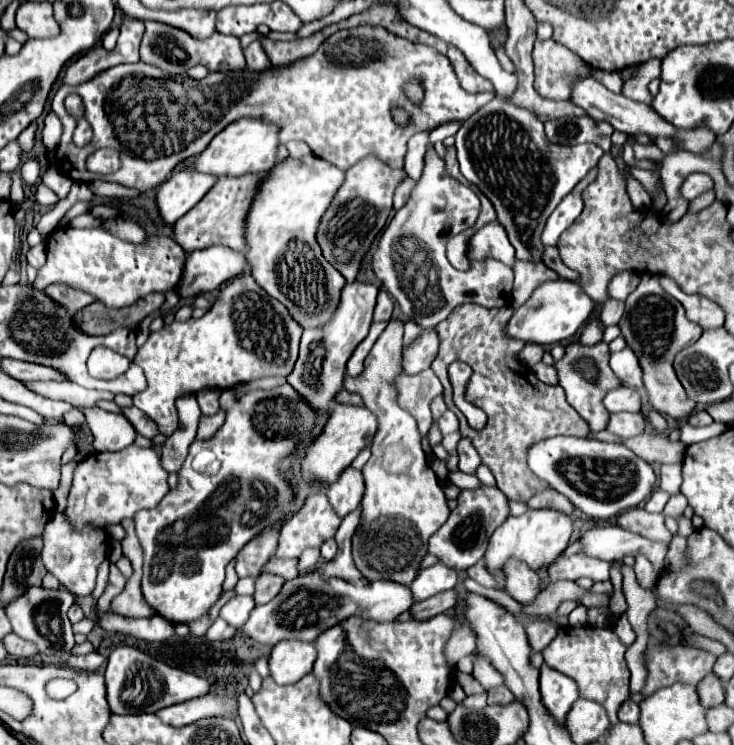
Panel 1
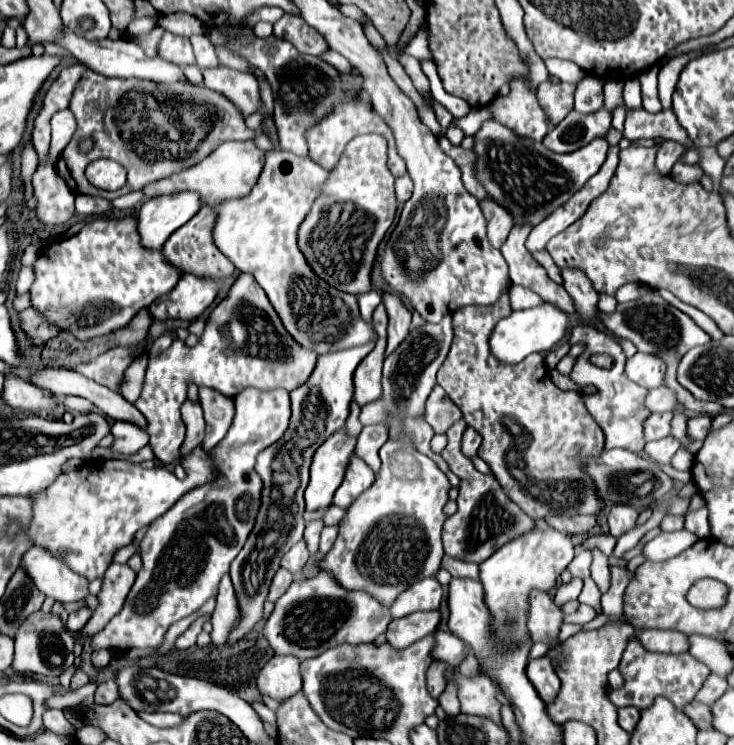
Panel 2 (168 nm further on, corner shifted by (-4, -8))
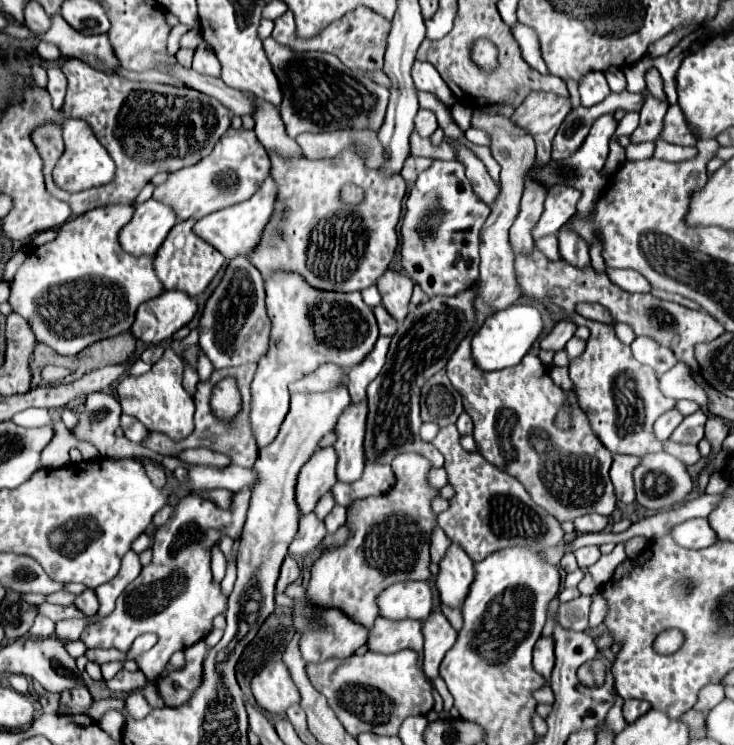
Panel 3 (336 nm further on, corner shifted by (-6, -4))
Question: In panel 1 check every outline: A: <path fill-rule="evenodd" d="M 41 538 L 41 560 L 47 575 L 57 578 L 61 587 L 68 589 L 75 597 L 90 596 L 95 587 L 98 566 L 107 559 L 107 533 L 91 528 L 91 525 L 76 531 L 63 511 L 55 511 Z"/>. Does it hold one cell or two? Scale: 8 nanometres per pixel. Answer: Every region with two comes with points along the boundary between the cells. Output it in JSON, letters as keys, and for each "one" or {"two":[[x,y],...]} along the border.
{"A":"one"}

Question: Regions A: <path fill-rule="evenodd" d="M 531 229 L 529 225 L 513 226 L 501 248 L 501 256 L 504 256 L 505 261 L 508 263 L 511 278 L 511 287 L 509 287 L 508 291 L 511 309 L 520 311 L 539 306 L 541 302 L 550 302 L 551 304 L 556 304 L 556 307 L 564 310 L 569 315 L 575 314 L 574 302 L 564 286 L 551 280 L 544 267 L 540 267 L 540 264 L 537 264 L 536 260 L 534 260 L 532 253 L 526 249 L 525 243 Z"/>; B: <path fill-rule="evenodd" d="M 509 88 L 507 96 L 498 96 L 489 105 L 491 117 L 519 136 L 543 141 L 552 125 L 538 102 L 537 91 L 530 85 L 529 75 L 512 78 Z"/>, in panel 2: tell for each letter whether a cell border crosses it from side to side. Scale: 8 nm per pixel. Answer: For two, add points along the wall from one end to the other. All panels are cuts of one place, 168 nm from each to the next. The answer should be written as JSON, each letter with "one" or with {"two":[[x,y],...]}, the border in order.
{"A":{"two":[[511,285],[518,284],[531,289],[543,301]]},"B":"one"}

